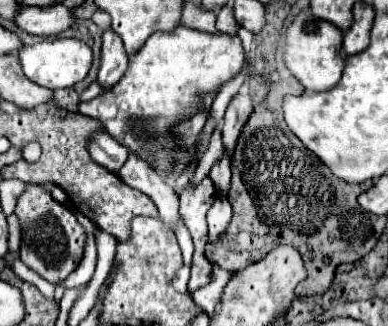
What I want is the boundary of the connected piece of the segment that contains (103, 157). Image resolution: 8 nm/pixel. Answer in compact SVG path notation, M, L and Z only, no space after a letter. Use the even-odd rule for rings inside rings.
M106 132L94 134L88 150L90 150L92 158L98 160L102 166L106 166L110 172L118 172L124 166L124 162L128 160L126 146L114 142L114 138L110 138L110 134L106 134Z

